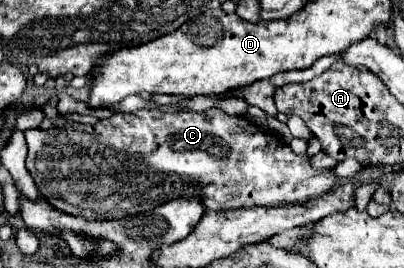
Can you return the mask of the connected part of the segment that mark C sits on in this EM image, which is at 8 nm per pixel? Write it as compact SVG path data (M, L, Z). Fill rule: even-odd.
M140 109L136 113L116 113L98 121L94 127L66 123L50 131L30 129L24 135L28 143L26 169L34 177L40 195L56 211L84 217L88 221L148 213L178 195L200 195L202 205L216 211L258 205L276 207L282 203L314 199L344 183L330 171L314 169L308 155L296 155L288 145L280 145L282 141L274 133L266 133L256 123L244 117L230 117L220 109L208 109L202 113L160 113L156 109Z

